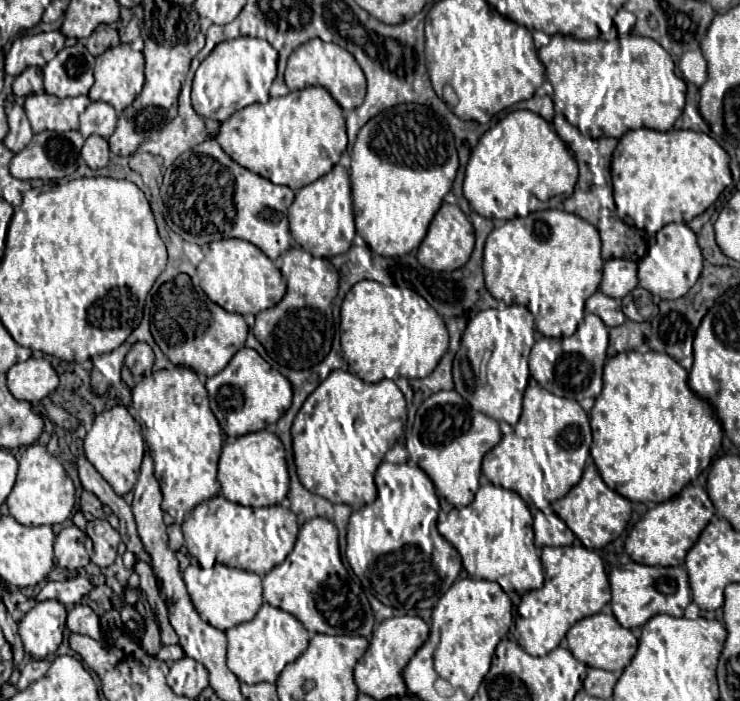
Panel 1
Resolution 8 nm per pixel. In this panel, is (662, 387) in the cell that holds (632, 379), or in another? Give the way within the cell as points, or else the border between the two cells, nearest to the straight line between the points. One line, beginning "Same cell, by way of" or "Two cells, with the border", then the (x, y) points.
Same cell, by way of (650, 377)

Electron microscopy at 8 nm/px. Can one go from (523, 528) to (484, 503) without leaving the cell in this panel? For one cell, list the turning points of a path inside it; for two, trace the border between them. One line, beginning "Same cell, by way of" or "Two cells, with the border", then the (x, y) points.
Same cell, by way of (512, 536)

